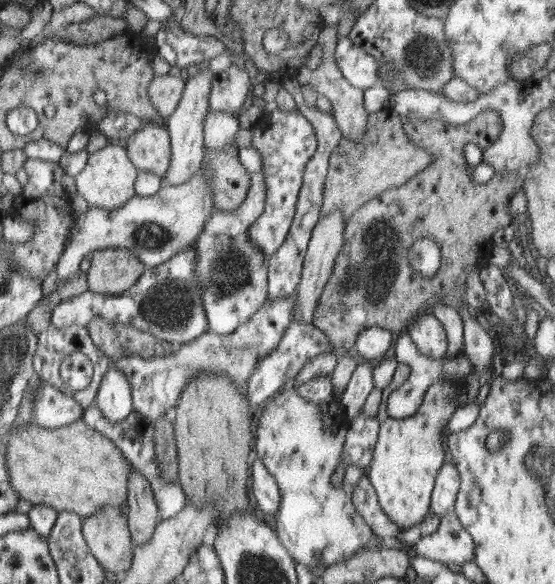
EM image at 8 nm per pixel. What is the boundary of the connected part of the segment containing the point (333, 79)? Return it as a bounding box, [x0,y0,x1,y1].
[310,23,369,141]

